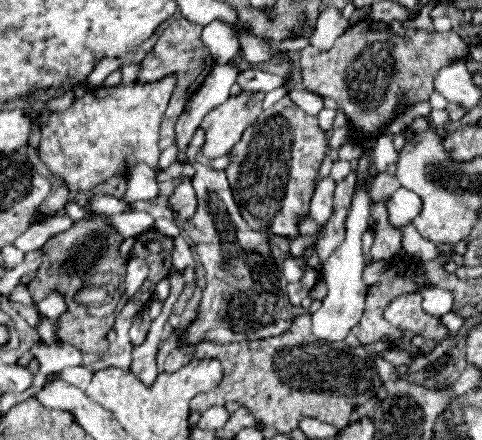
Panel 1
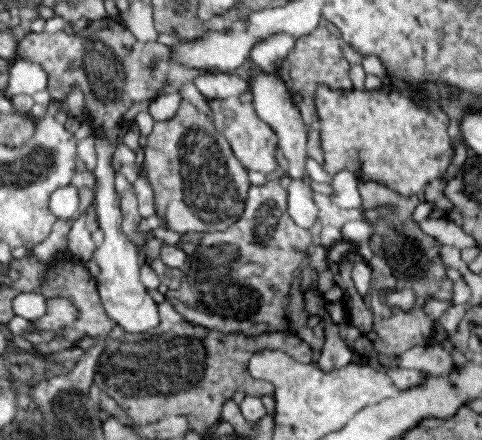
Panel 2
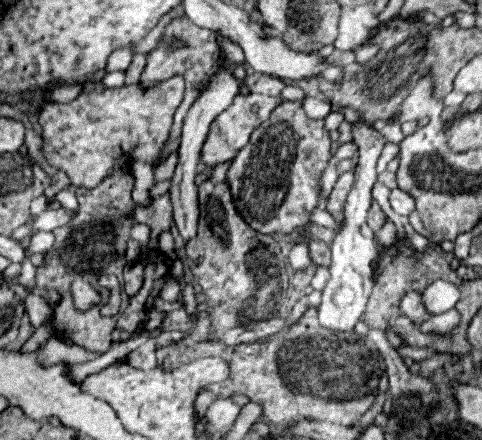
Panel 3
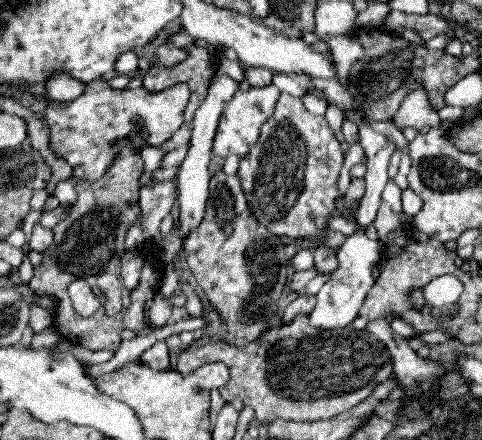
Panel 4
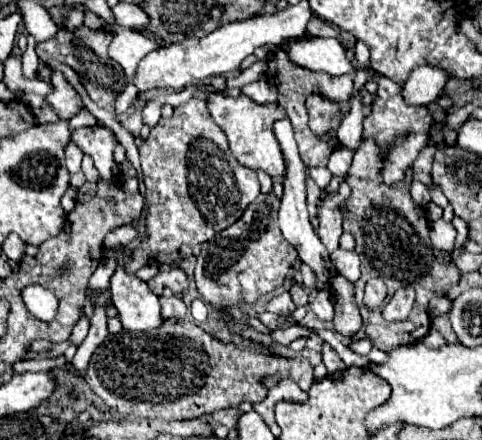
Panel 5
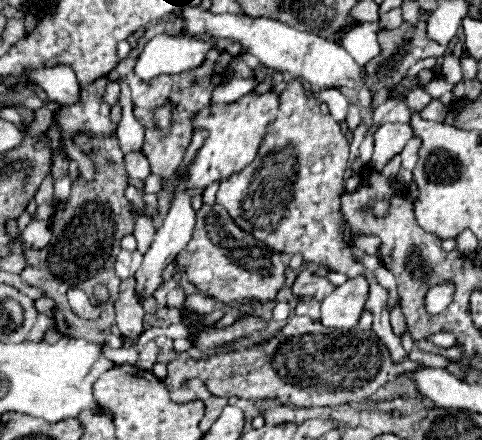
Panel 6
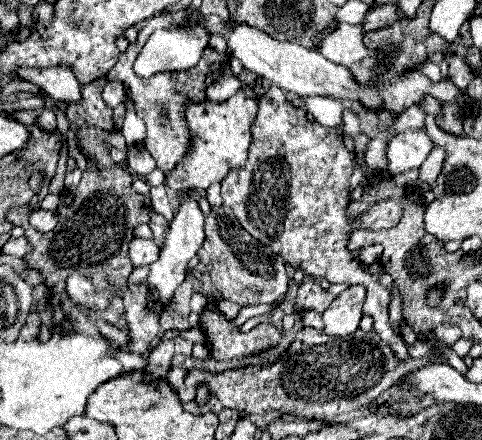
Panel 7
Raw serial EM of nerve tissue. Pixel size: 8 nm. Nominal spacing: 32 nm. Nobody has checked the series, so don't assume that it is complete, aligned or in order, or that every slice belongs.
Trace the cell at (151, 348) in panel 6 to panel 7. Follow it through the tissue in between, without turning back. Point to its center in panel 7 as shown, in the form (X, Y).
(160, 358)

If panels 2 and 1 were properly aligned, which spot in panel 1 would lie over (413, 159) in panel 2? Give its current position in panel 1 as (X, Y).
(79, 155)

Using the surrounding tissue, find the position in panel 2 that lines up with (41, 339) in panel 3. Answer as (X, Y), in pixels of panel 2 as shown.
(444, 348)

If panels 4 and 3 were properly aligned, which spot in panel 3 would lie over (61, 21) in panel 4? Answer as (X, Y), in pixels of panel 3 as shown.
(54, 22)

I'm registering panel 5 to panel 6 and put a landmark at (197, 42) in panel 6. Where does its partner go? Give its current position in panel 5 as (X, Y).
(292, 44)

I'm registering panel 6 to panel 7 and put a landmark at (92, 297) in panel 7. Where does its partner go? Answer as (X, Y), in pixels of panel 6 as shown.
(90, 307)

